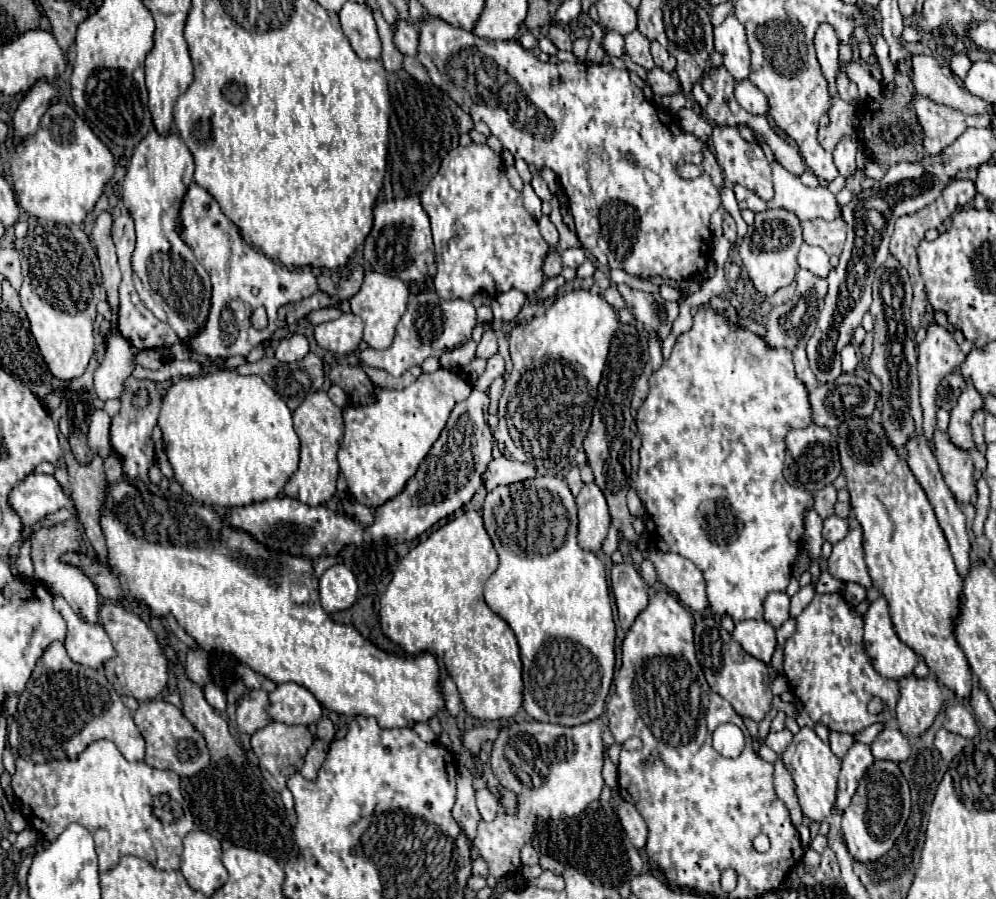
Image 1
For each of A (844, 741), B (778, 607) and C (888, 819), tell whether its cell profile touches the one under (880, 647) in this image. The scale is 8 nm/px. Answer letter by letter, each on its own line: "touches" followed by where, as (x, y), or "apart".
A: apart
B: apart
C: apart

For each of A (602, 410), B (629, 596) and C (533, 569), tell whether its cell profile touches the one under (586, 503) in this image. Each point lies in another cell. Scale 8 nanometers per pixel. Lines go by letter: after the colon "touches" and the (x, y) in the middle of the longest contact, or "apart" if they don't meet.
A: touches (605, 500)
B: apart
C: touches (577, 530)

